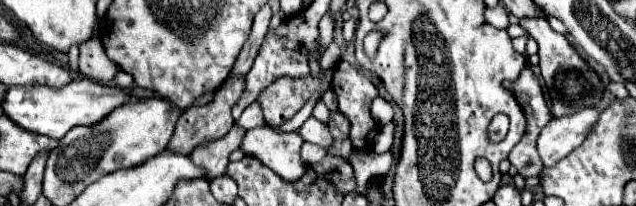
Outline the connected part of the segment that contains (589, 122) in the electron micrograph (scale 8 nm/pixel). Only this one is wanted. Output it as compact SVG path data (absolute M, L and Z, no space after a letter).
M606 87L596 107L584 107L584 111L578 111L576 115L552 119L538 137L538 153L544 167L554 167L570 151L582 145L592 127L598 123L600 113L606 111L612 101L616 101L616 95L610 93L610 89Z

